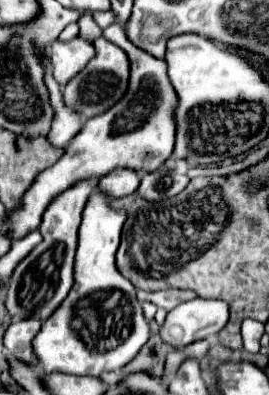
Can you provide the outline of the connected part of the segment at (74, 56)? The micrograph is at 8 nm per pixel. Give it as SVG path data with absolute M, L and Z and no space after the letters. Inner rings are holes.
M82 37L72 41L52 43L52 65L54 65L54 79L64 87L72 77L76 77L88 61L94 57L94 45Z

